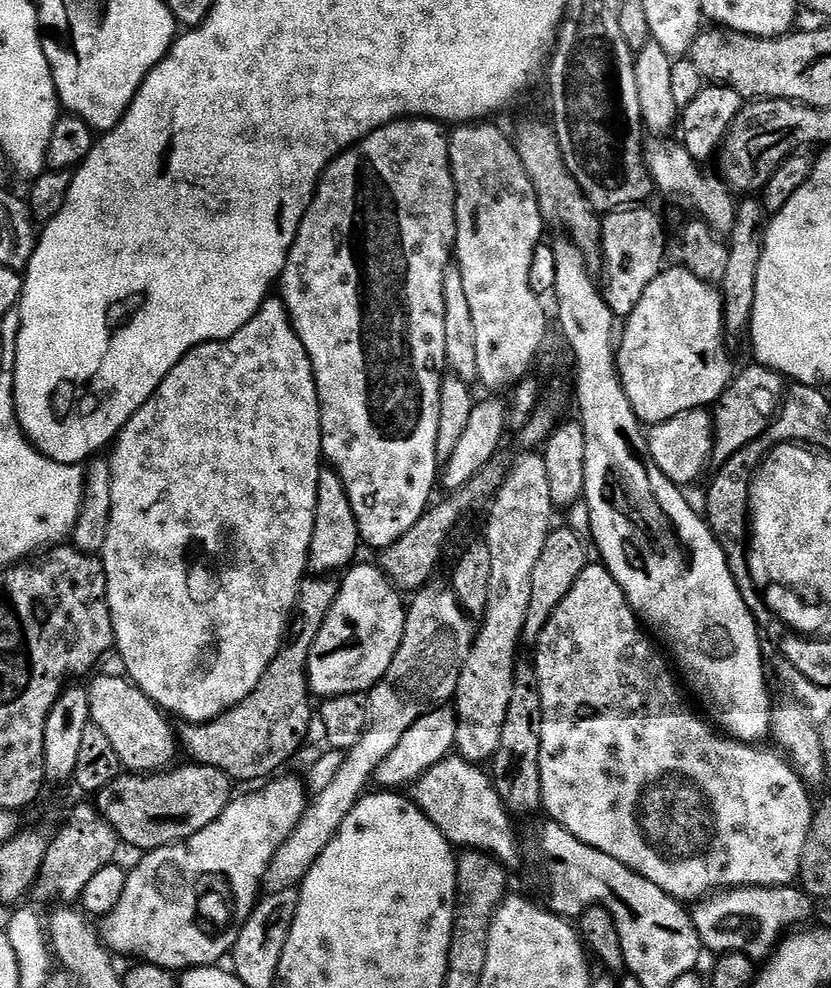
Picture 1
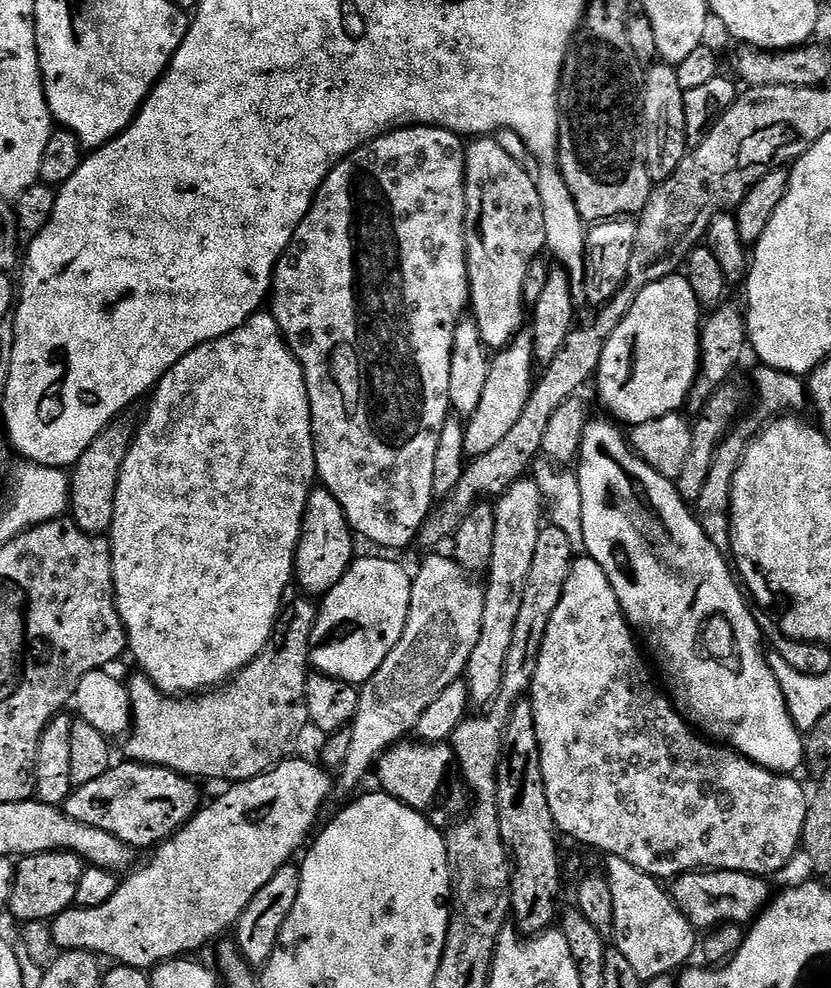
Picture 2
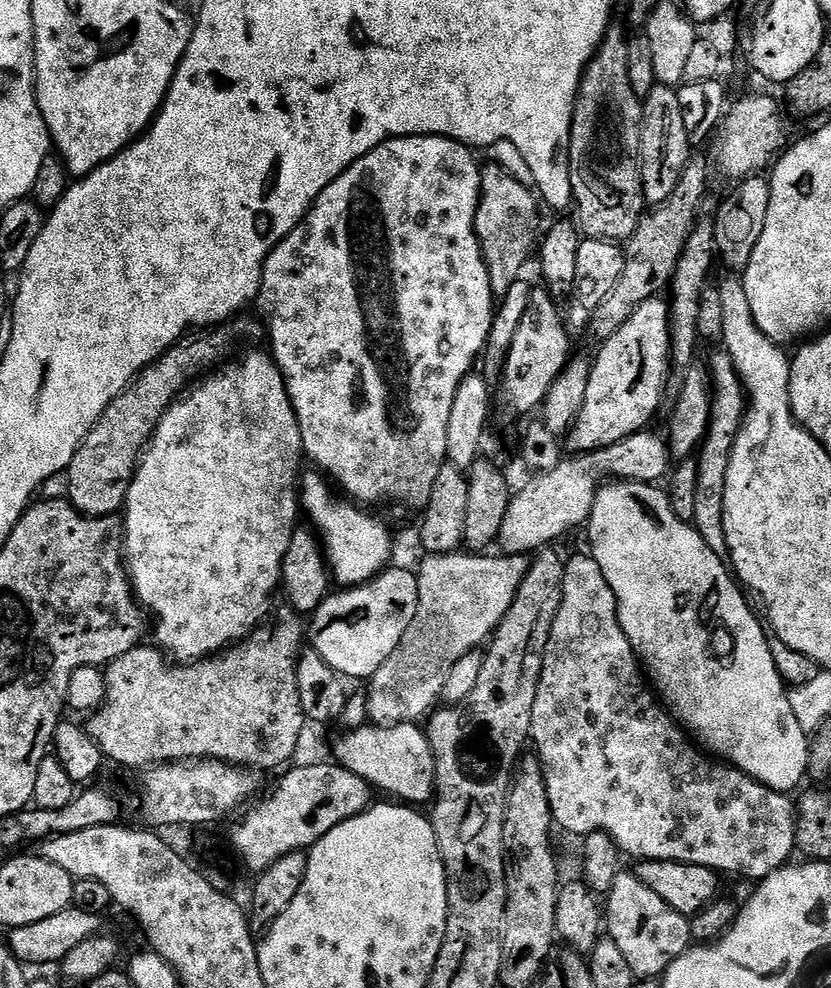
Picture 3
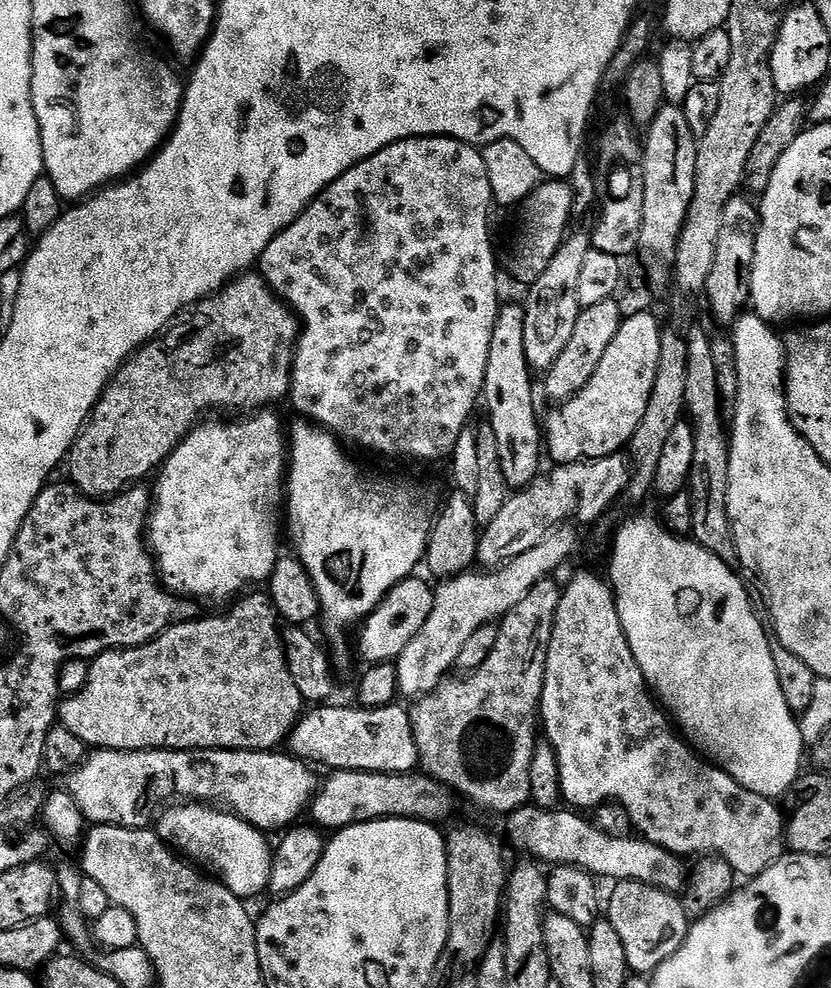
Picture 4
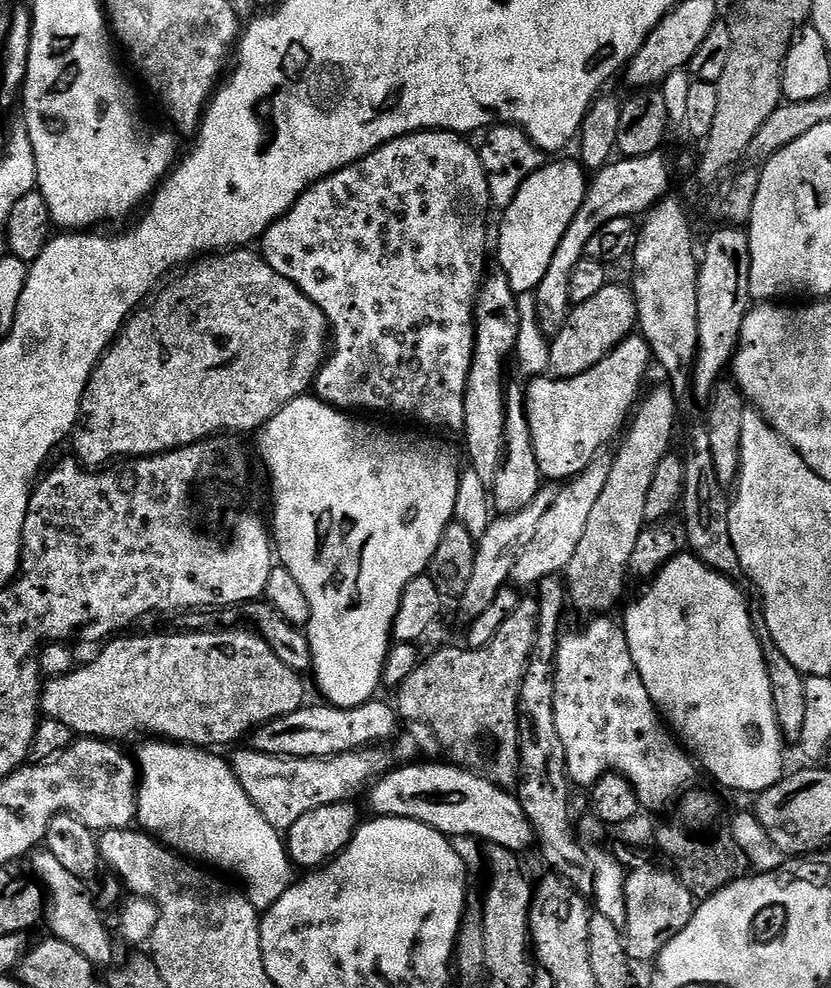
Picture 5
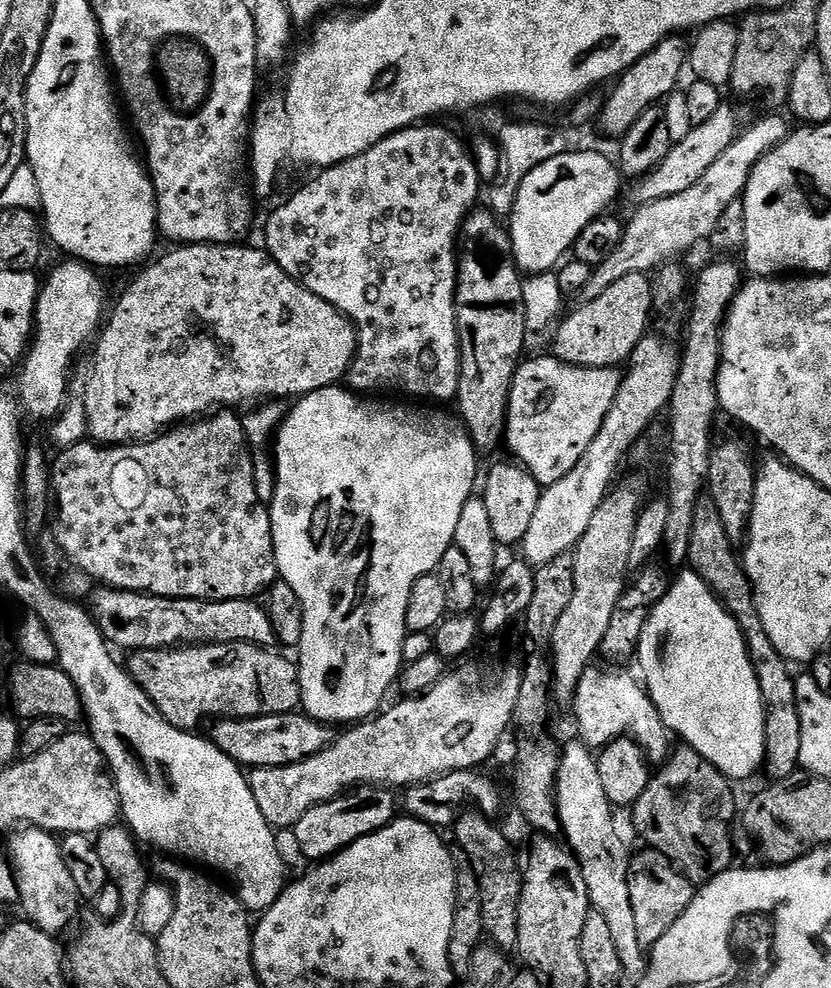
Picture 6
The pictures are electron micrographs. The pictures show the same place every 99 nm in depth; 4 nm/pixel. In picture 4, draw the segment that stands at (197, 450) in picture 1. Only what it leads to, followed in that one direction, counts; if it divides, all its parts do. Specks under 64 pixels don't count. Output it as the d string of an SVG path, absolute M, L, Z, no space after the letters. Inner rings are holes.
M257 410L243 418L224 419L228 421L212 420L216 418L205 419L189 432L188 437L169 454L168 459L159 469L158 475L155 477L157 480L156 488L154 487L152 510L148 513L146 543L156 561L157 573L169 592L197 602L228 599L231 601L233 598L239 597L245 590L263 585L272 576L274 566L282 555L280 532L282 536L282 509L286 504L286 461L290 456L290 448L286 443L286 424L284 428L283 422L272 412L275 411Z

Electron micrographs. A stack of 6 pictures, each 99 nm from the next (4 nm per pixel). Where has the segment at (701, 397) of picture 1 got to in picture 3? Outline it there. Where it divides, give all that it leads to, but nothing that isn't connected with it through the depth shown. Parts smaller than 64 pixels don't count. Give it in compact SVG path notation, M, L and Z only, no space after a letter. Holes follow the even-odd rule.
M664 298L642 302L642 306L630 314L630 322L599 345L590 386L586 386L586 402L582 402L582 410L566 437L566 444L576 451L573 453L596 452L651 425L648 423L660 408L664 383L670 373L672 343L668 333L668 306L669 301Z

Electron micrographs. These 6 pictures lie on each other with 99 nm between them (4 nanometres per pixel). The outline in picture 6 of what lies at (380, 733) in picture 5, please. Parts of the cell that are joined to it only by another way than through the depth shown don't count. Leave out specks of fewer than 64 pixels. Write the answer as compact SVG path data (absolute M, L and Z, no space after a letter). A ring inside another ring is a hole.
M299 711L277 716L255 716L249 720L220 718L212 726L210 733L212 743L217 744L222 754L226 754L234 763L248 770L277 768L302 762L318 754L323 748L330 747L334 739L333 729L329 725L320 720L311 720L309 716Z

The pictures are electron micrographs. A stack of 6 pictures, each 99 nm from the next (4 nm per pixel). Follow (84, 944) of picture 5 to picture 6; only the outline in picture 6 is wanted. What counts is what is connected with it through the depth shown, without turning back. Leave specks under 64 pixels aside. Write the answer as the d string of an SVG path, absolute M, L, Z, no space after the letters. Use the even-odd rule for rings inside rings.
M24 826L7 841L6 847L12 855L10 863L16 874L20 891L19 907L24 908L23 915L44 932L61 934L66 931L80 912L82 897L78 886L74 886L74 878L70 878L70 870L60 849L60 840L51 832Z

